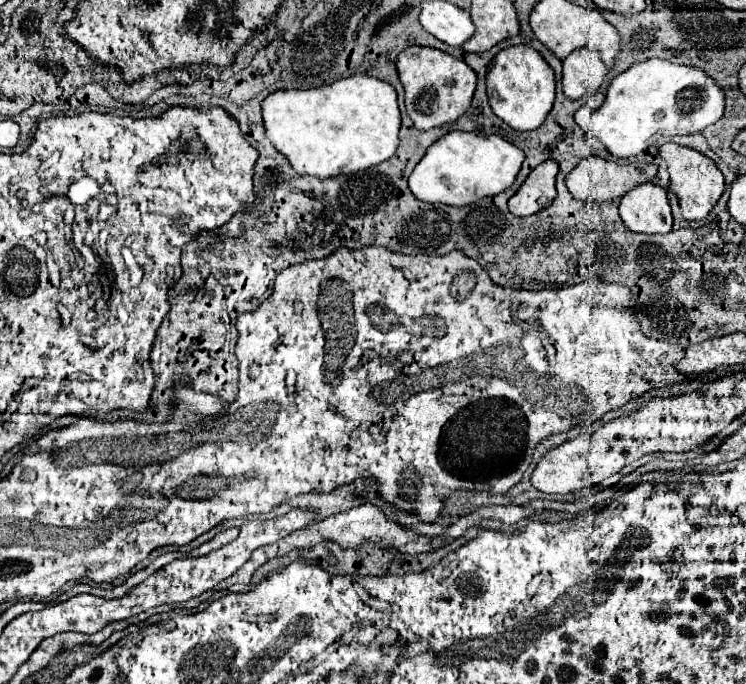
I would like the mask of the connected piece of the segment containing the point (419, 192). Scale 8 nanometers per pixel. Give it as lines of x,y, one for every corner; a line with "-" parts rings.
452,130
428,148
424,158
410,174
408,184
412,194
422,202
468,206
474,200
480,200
484,196
496,196
510,188
516,180
516,174
520,172
522,162
522,150
496,134
484,136
480,132

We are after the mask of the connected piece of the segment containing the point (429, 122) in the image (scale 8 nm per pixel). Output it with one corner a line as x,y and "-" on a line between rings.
410,46
398,56
396,68
404,86
406,112
418,130
450,124
470,108
476,90
476,74
466,62
456,60
454,56
448,56
436,48

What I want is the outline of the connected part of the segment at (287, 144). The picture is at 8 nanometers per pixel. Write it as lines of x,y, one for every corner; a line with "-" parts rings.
364,74
348,76
312,90
276,90
262,102
262,118
266,136
274,148
282,152
290,166
302,176
332,178
338,174
352,174
388,160
398,148
400,110
396,104
396,92
388,82

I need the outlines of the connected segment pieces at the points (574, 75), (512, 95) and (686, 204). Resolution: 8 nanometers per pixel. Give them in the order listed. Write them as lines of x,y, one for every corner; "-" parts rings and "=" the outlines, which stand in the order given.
578,48
562,60
562,90
570,100
590,98
602,84
608,68
600,60
600,54
590,48
=
524,44
504,48
502,52
496,54
494,66
486,76
486,86
488,86
488,102
492,106
492,112
518,132
528,132
538,128
552,110
552,102
556,96
554,70
534,48
=
666,142
660,148
660,156
668,166
670,172
670,190
676,194
682,216
686,220
702,220
708,216
708,212
716,206
718,198
724,192
724,176
718,170
718,166
704,156
702,152
696,152
688,146
680,146
674,142

